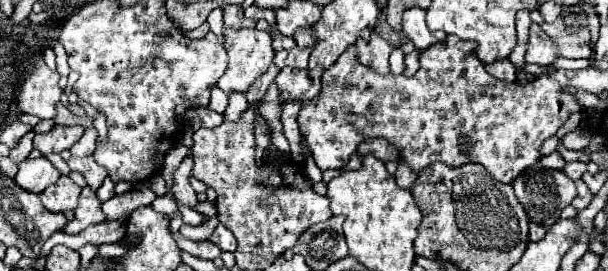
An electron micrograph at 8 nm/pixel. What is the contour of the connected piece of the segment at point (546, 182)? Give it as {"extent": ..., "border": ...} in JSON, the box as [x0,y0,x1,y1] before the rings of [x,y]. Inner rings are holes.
{"extent":[512,163,576,227],"border":[[[540,163],[526,169],[512,187],[530,219],[544,227],[554,225],[560,219],[560,211],[576,197],[574,181],[566,173],[546,169]]]}

